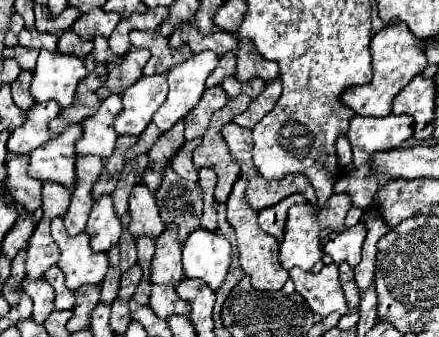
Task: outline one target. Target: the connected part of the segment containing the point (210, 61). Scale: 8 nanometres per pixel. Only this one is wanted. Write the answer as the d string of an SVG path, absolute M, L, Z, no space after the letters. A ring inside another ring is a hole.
M203 51L199 55L189 57L185 63L175 65L167 73L169 81L169 95L163 107L153 115L153 123L161 131L169 131L177 121L185 119L195 103L199 103L207 77L217 69L219 55L213 51Z

